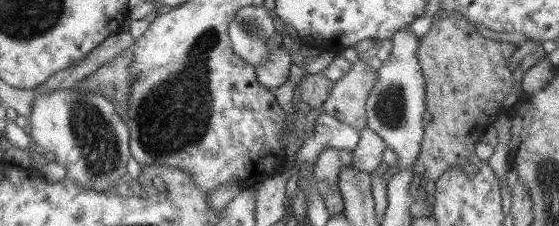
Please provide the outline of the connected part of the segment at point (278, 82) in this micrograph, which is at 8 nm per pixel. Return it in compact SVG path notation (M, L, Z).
M284 45L273 49L256 68L256 75L261 86L275 91L288 80L291 57L287 54Z

